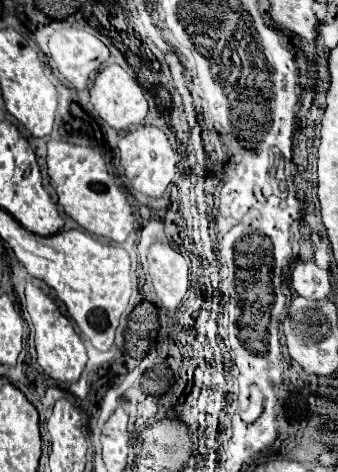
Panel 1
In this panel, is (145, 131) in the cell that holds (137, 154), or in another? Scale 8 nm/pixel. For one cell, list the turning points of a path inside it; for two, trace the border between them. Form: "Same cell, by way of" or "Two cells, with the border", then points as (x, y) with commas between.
Same cell, by way of (142, 144)

